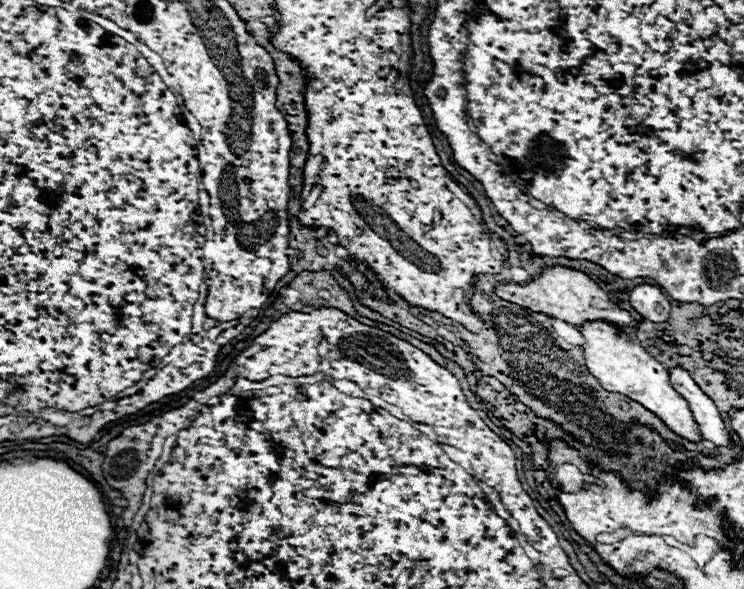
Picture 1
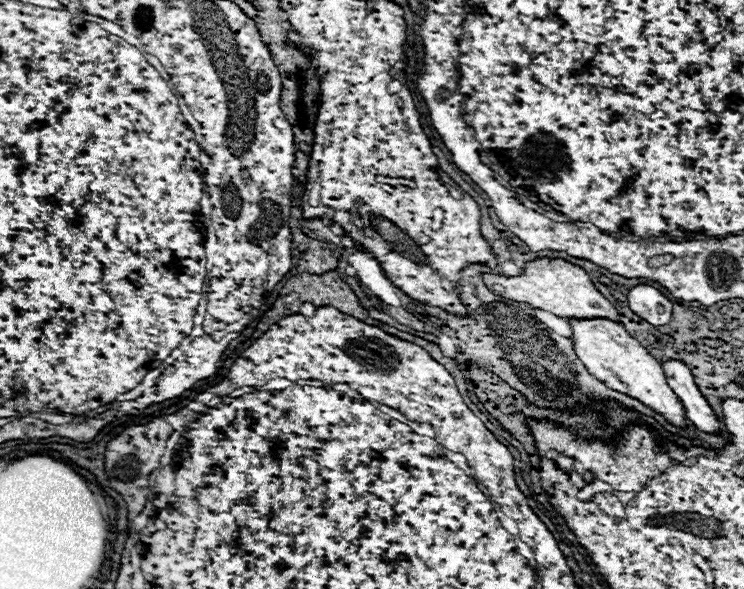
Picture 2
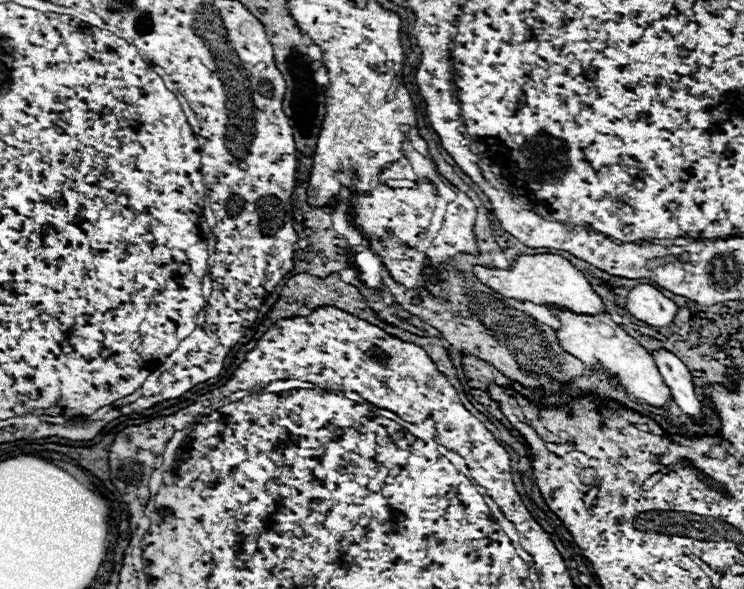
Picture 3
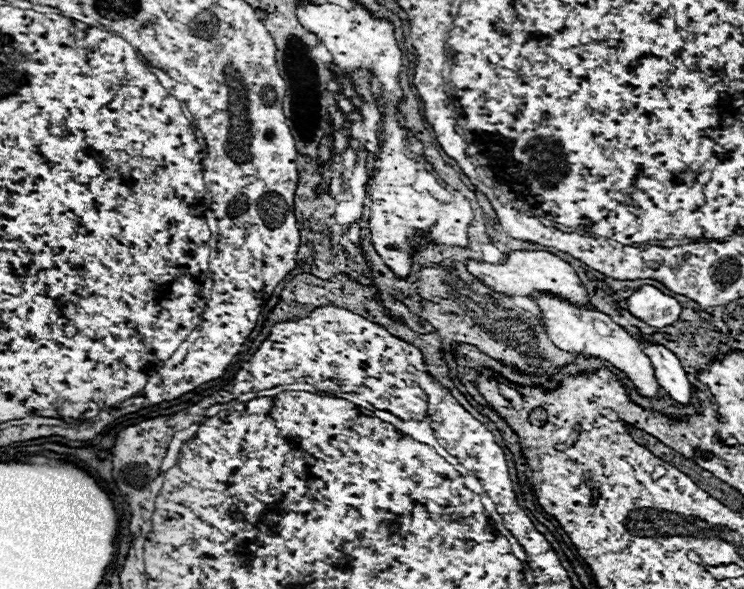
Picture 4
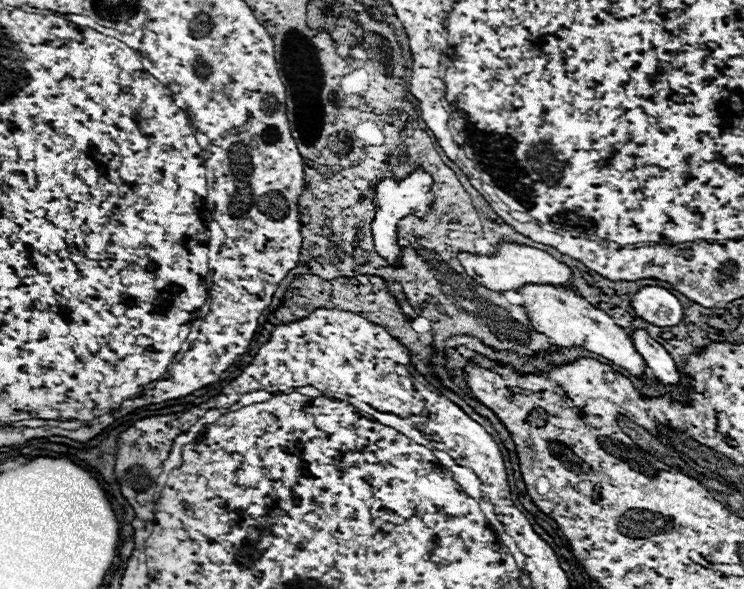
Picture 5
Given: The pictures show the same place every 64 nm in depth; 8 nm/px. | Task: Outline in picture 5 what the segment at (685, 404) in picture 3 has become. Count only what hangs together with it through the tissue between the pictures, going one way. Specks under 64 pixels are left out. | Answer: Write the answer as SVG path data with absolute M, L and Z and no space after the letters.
M628 330L628 334L638 354L642 354L642 358L646 360L646 366L662 384L680 384L680 372L672 356L654 338L650 338L646 330Z

